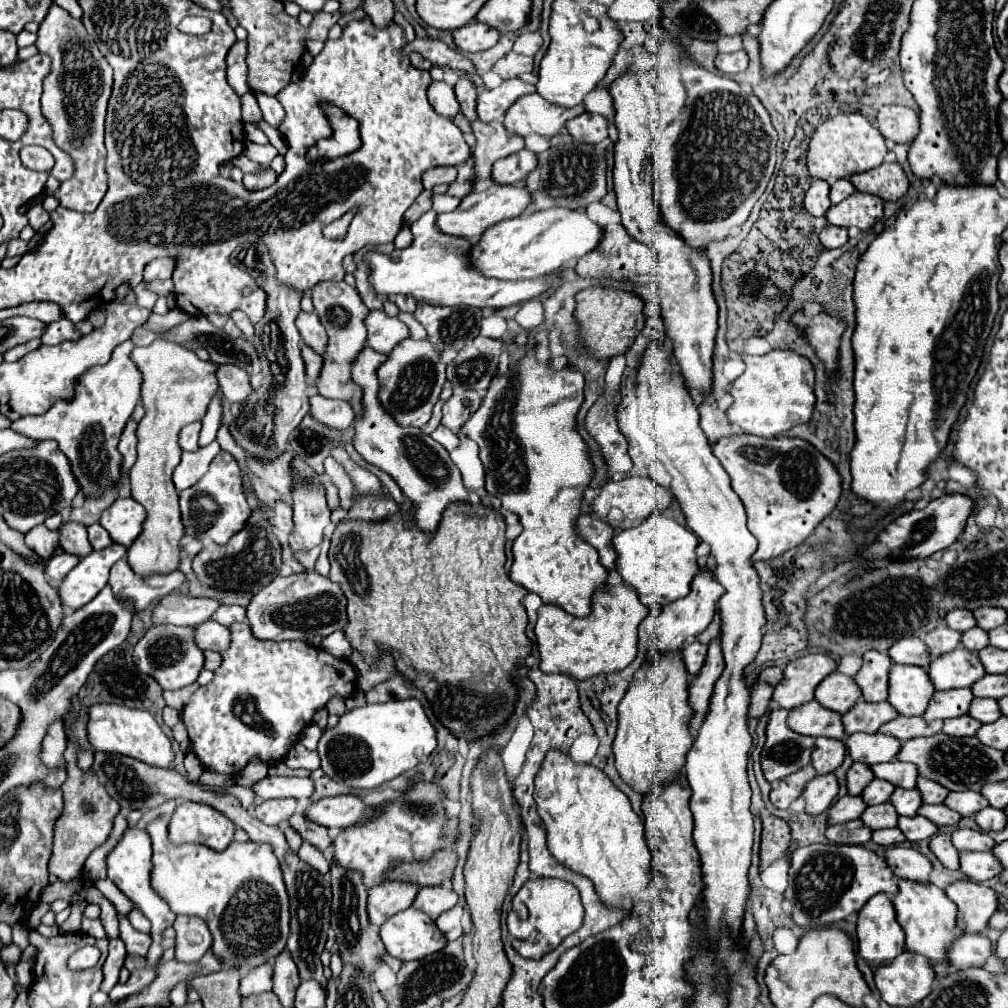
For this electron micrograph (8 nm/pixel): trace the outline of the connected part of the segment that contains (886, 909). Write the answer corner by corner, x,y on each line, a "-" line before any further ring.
886,894
872,896
858,912
858,956
868,964
890,962
904,950
904,930
896,922
894,906

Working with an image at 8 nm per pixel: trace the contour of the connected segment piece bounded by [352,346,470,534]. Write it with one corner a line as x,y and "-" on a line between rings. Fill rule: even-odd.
366,346
358,354
358,360
352,364
352,378
356,384
364,388
364,400
362,400
364,416
354,422
356,428
354,448
366,462
382,468
396,480
404,496
412,502
416,528
424,530
424,534
434,534
442,518
442,512
452,502
470,502
470,496
462,484
460,470
452,462
450,454
438,442
426,436
420,428
398,426
396,420
390,418
390,414
386,414
386,410
380,406
376,398
378,392
376,370
378,366
382,366
384,360
386,360
384,354
378,354
376,350
370,350
370,346

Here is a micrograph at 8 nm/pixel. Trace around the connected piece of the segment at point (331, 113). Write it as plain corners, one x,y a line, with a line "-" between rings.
322,104
326,110
326,118
330,118
334,134
330,138
322,139
318,144
308,150
308,160
330,160
342,154
350,154
358,150
360,146
360,134
358,134
358,122
346,116
344,110
338,106

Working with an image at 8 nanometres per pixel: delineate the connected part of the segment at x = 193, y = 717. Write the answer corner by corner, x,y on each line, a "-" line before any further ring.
248,622
230,626
232,642
222,652
222,666
214,672
214,680
208,686
200,686
190,702
182,710
182,722
186,724
192,752
210,772
236,776
252,756
262,758
274,766
282,762
286,752
296,744
302,730
312,722
316,710
324,708
332,696
348,698
356,688
356,674
350,662
338,660
322,648
312,648
300,640
272,642
252,636

